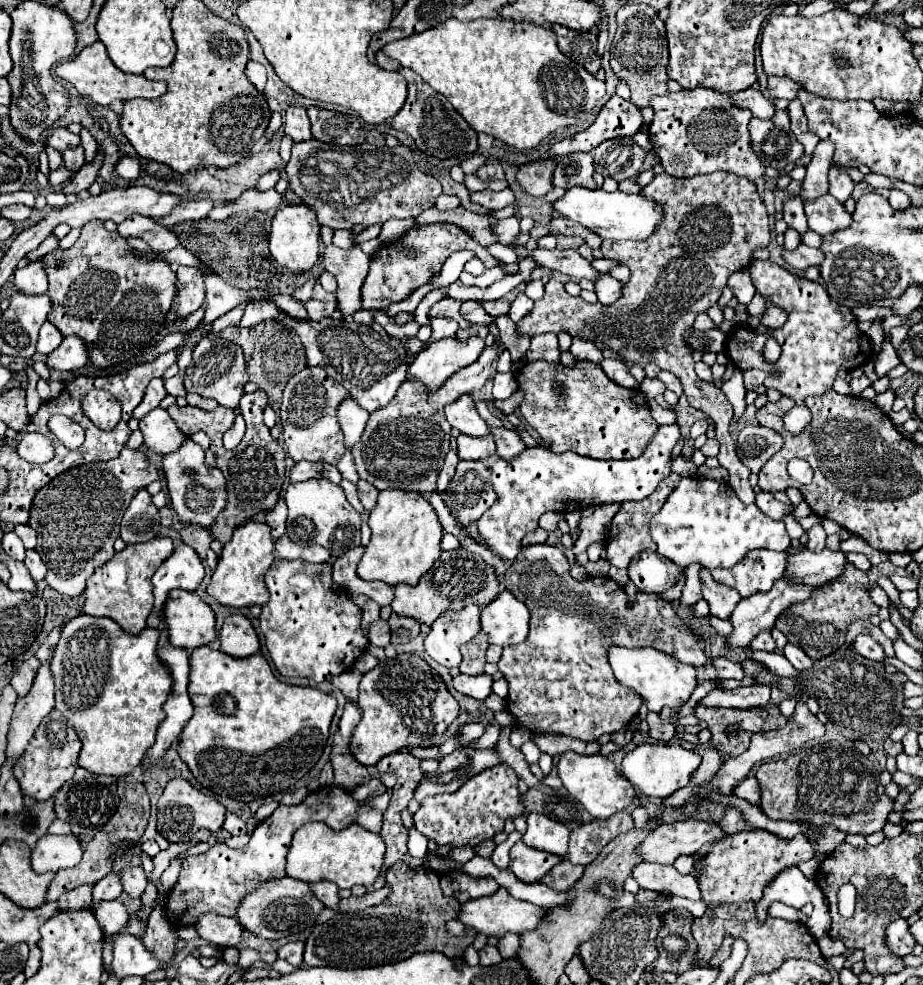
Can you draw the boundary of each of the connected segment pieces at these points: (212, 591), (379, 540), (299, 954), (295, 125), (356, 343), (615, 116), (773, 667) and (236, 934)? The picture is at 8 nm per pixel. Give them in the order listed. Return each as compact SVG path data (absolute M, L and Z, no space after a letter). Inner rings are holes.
M247 521L239 525L233 531L231 541L223 545L223 551L219 555L219 563L211 577L207 593L227 607L263 605L265 601L269 601L269 591L265 587L263 577L273 561L275 561L275 541L271 539L271 527L267 523Z
M397 489L381 491L367 523L373 535L357 567L357 575L365 581L383 581L391 587L399 583L417 585L421 575L429 571L441 555L441 523L429 501L419 493L397 493Z
M303 941L287 943L287 945L279 947L277 953L279 953L279 959L285 959L285 961L289 961L291 965L299 967L299 965L303 963Z
M289 107L285 113L285 135L289 135L295 143L311 139L309 117L303 107Z
M255 301L253 305L247 305L237 327L255 327L265 319L277 319L279 323L291 327L305 345L307 365L323 367L329 373L329 377L341 383L351 393L351 397L357 403L361 403L361 407L367 409L369 413L373 409L379 409L381 405L387 405L393 399L393 393L407 377L409 363L407 363L407 349L403 347L403 343L399 343L393 337L379 335L377 331L373 331L373 327L331 317L323 321L297 321L287 317L271 301Z
M613 95L605 103L605 107L601 109L601 113L597 115L591 127L555 143L551 147L551 155L565 157L577 151L589 153L591 149L595 149L599 143L607 139L633 137L641 129L641 123L643 123L641 109L637 109L631 101L625 101L619 95Z
M755 651L755 653L749 653L751 659L767 665L769 671L773 673L779 673L783 677L795 677L795 673L799 673L783 655L779 653L765 653L765 651Z
M203 913L195 921L195 929L201 939L215 947L235 947L241 941L241 923L237 917L225 917L219 913Z

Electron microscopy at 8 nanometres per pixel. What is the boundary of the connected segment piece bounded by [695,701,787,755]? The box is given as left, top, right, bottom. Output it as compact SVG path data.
M771 701L765 707L751 707L751 709L709 709L709 707L697 705L695 715L697 719L707 723L707 729L711 731L713 747L721 749L725 755L741 755L743 751L747 751L747 743L753 733L777 729L787 723L787 717L783 717L779 707L773 705Z

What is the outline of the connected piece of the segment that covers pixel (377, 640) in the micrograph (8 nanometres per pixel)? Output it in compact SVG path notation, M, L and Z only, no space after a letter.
M379 619L375 623L369 625L369 643L375 647L387 647L389 645L389 637L391 637L391 629L387 625L387 621Z

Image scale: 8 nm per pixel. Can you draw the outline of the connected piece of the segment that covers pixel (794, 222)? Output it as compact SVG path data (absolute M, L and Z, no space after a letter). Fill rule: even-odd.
M791 195L783 201L783 219L789 227L799 231L799 235L803 235L809 229L803 213L803 199L799 195Z

